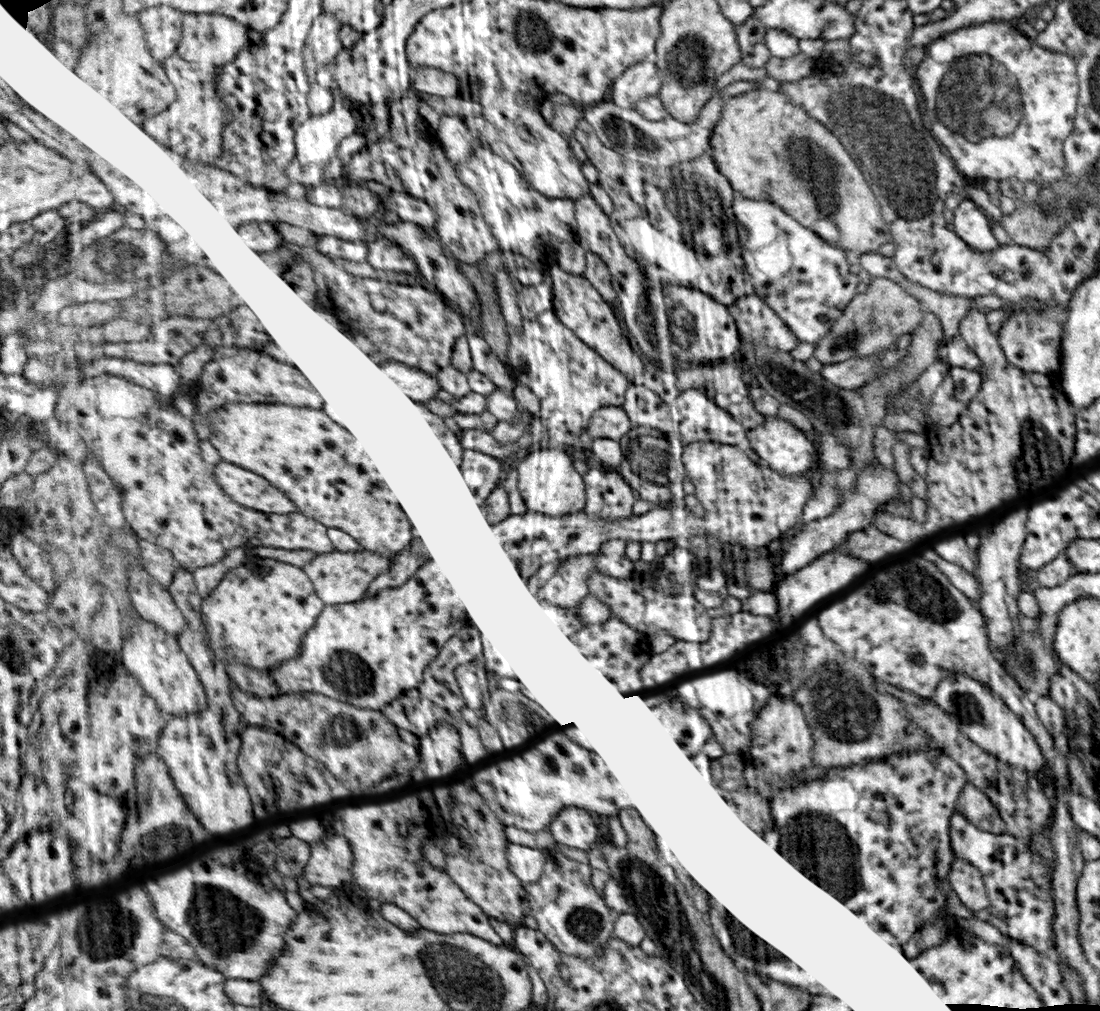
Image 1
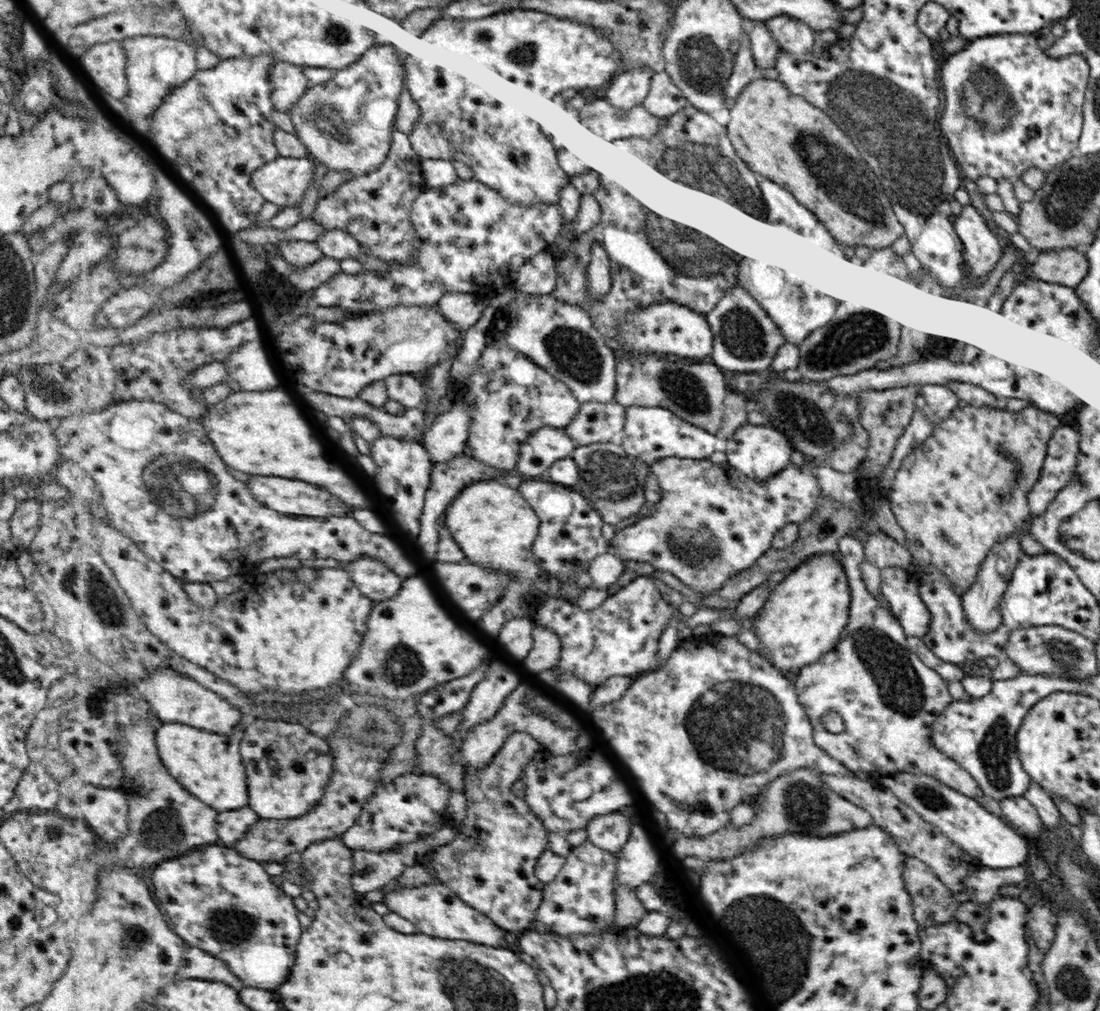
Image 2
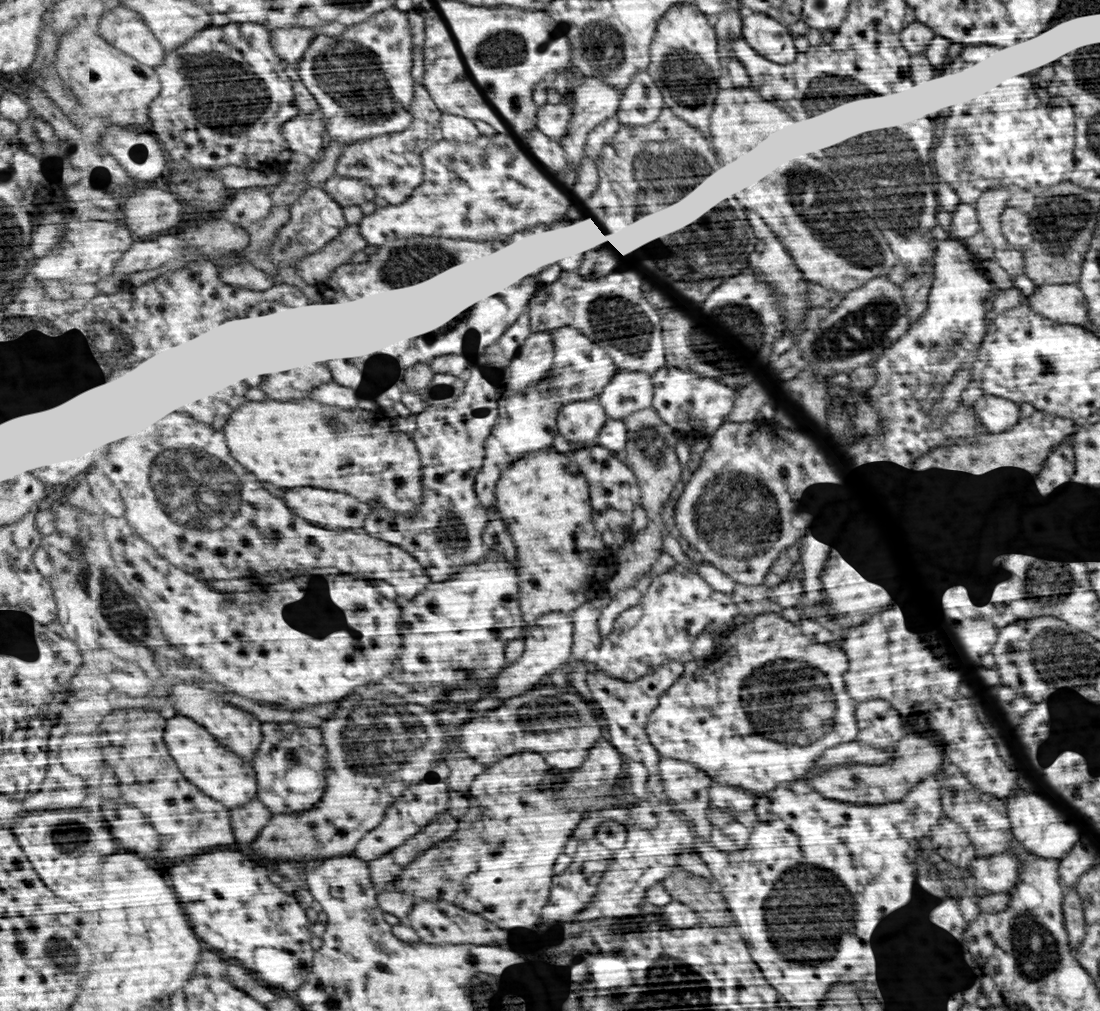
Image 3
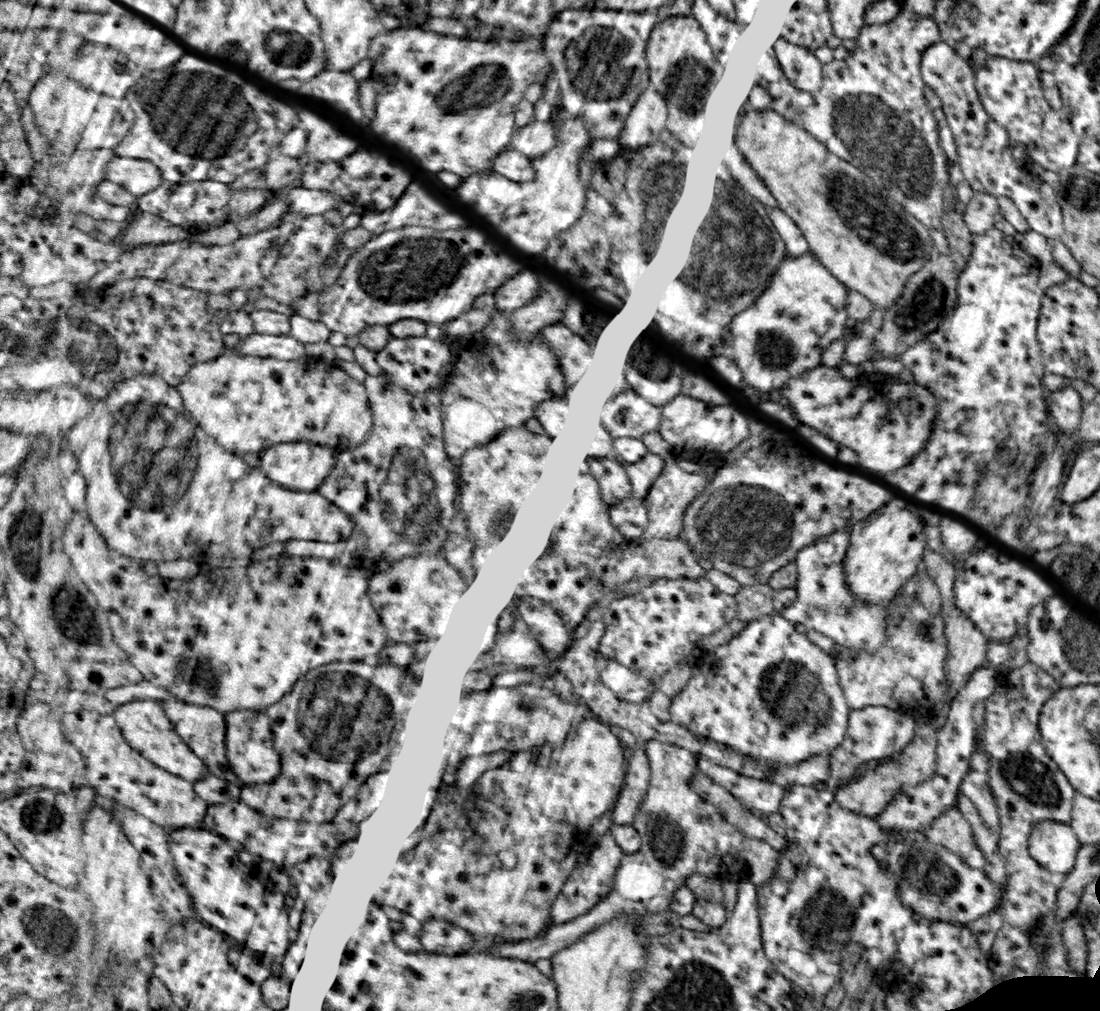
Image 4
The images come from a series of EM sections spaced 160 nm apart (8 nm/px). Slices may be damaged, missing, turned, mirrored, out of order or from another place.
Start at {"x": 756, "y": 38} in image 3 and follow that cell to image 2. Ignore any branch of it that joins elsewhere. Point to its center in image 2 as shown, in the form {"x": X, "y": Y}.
{"x": 791, "y": 36}

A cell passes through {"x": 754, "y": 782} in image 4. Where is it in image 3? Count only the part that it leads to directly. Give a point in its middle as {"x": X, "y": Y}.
{"x": 726, "y": 798}

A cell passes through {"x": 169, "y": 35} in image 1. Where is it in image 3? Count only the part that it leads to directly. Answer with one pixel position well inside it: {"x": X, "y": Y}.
{"x": 123, "y": 27}

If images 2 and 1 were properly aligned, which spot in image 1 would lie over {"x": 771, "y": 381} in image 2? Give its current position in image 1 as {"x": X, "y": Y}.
{"x": 791, "y": 369}

